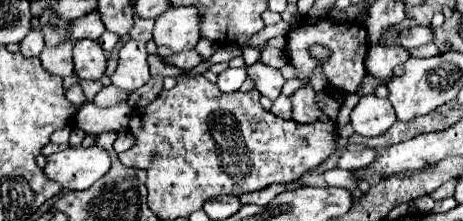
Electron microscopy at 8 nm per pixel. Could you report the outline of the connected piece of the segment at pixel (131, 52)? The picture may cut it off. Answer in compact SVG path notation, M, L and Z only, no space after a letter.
M128 41L118 53L118 67L110 77L112 85L120 91L134 93L148 83L148 51L144 41Z

